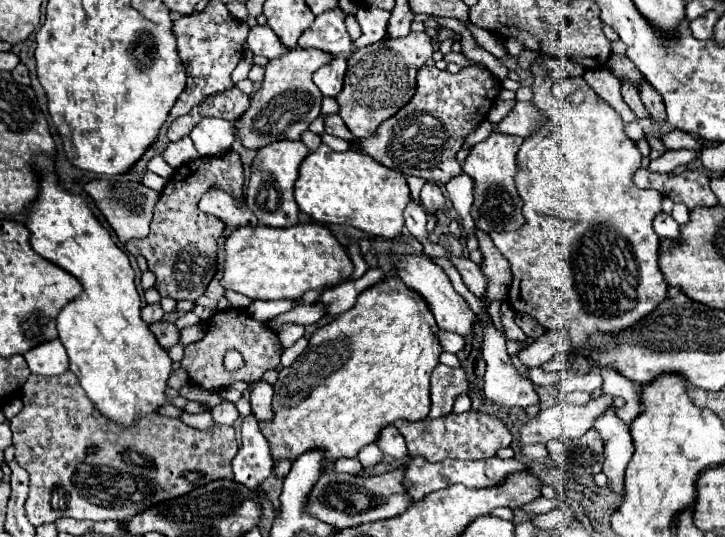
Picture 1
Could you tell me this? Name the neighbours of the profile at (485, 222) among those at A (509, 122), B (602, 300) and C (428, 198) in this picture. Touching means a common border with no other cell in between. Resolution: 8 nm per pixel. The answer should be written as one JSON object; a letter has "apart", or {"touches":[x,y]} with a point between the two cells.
{"A":{"touches":[509,134]},"B":{"touches":[517,193]},"C":"apart"}

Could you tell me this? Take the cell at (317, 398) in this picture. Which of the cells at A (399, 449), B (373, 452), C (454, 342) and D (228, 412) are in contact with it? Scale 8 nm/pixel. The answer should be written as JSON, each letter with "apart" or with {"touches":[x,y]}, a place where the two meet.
{"A":{"touches":[382,431]},"B":{"touches":[363,447]},"C":{"touches":[438,342]},"D":"apart"}

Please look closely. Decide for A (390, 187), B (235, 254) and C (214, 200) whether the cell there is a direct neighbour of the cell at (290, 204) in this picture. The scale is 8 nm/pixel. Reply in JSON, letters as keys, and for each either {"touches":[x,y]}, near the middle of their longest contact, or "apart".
{"A":{"touches":[295,182]},"B":{"touches":[277,227]},"C":{"touches":[251,210]}}

